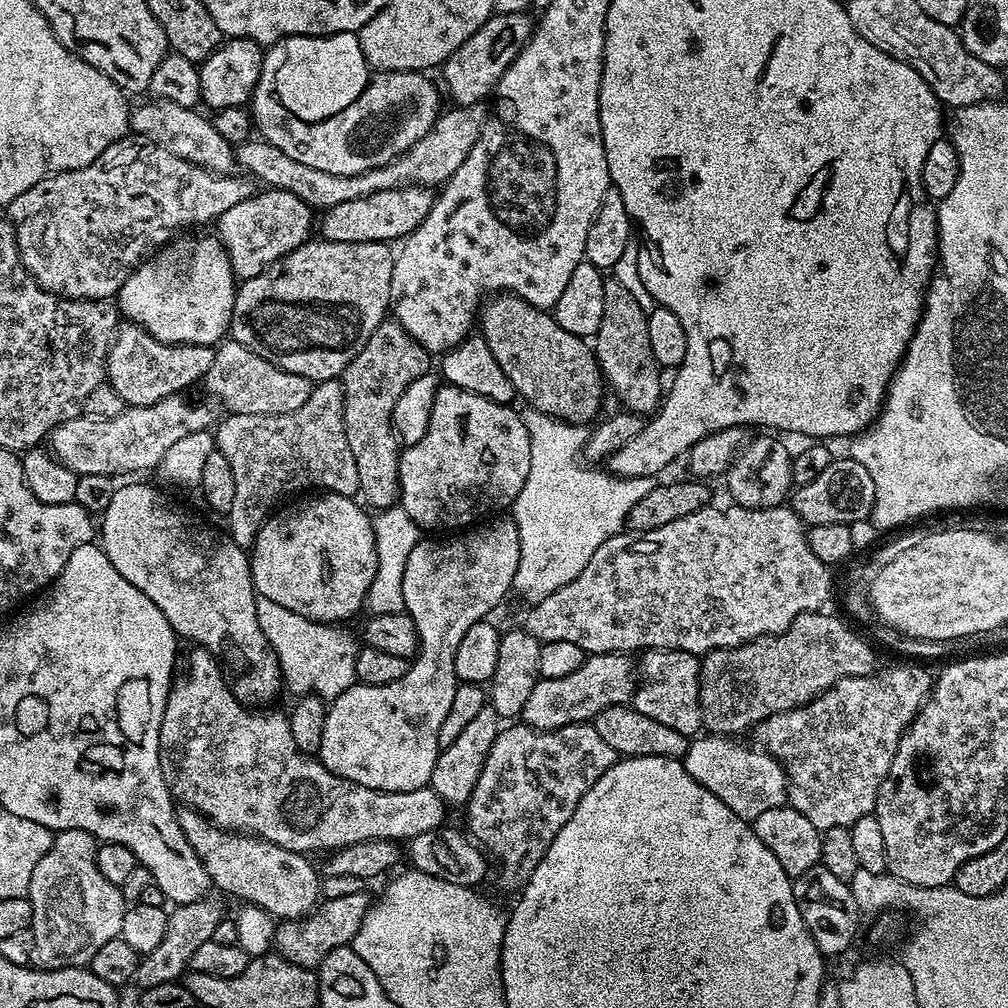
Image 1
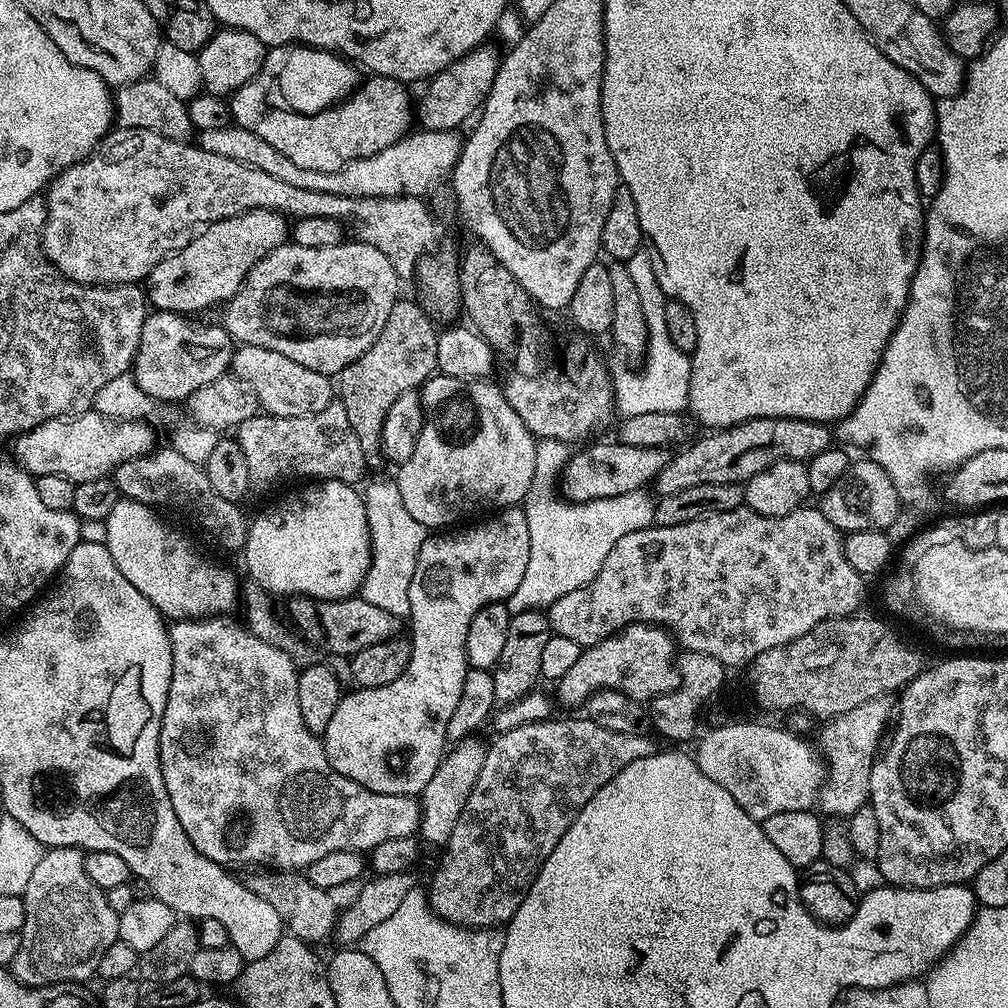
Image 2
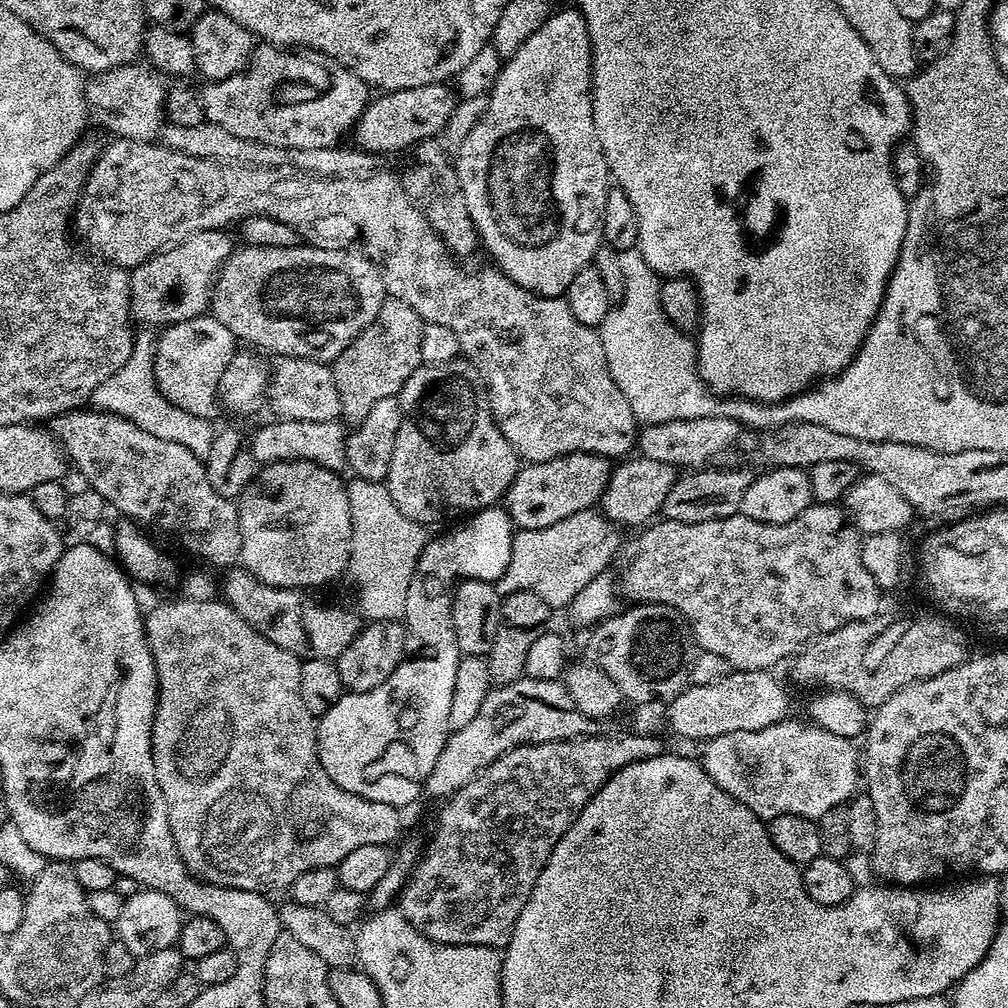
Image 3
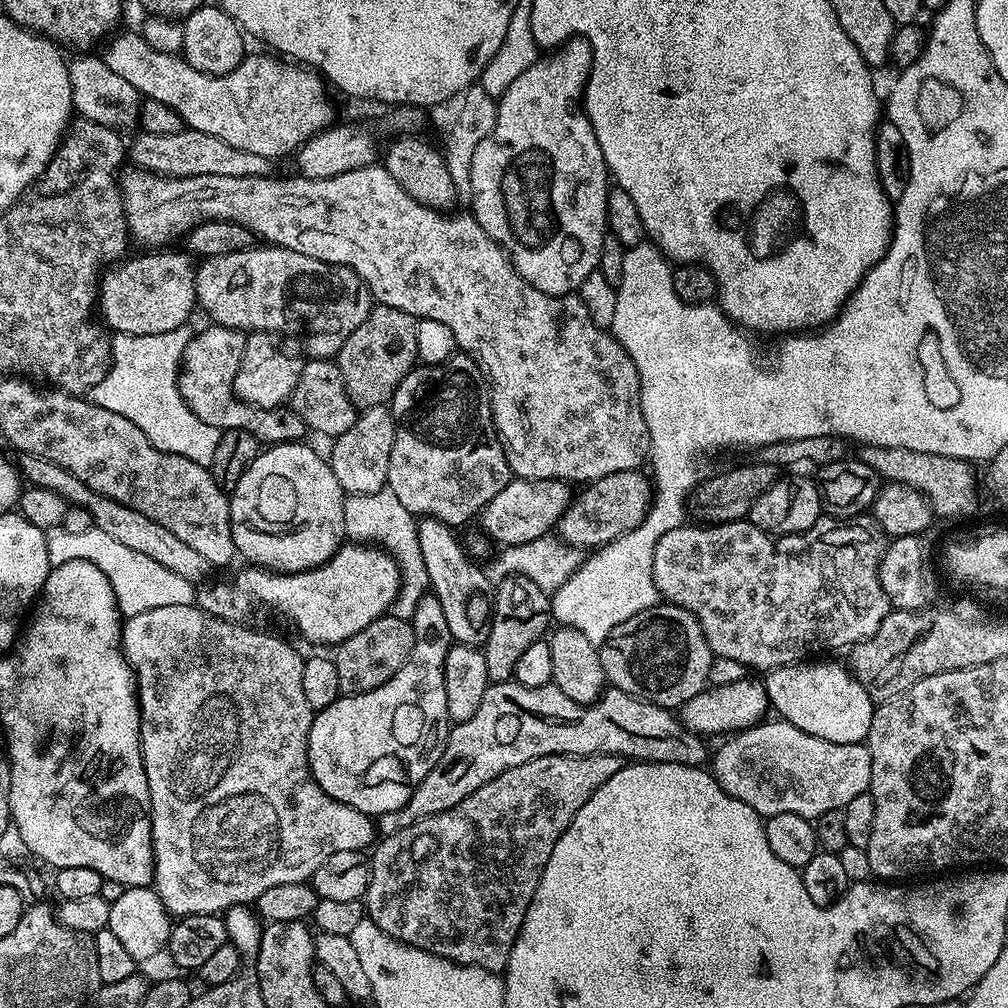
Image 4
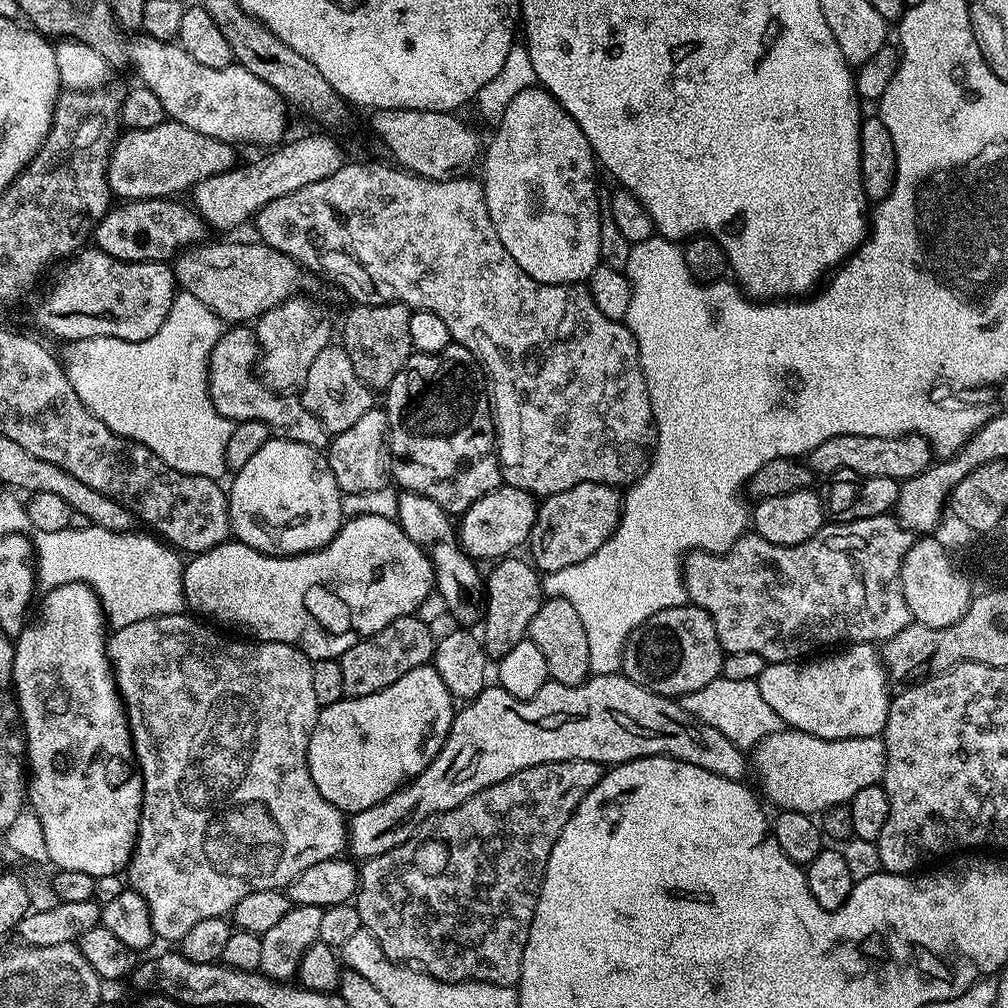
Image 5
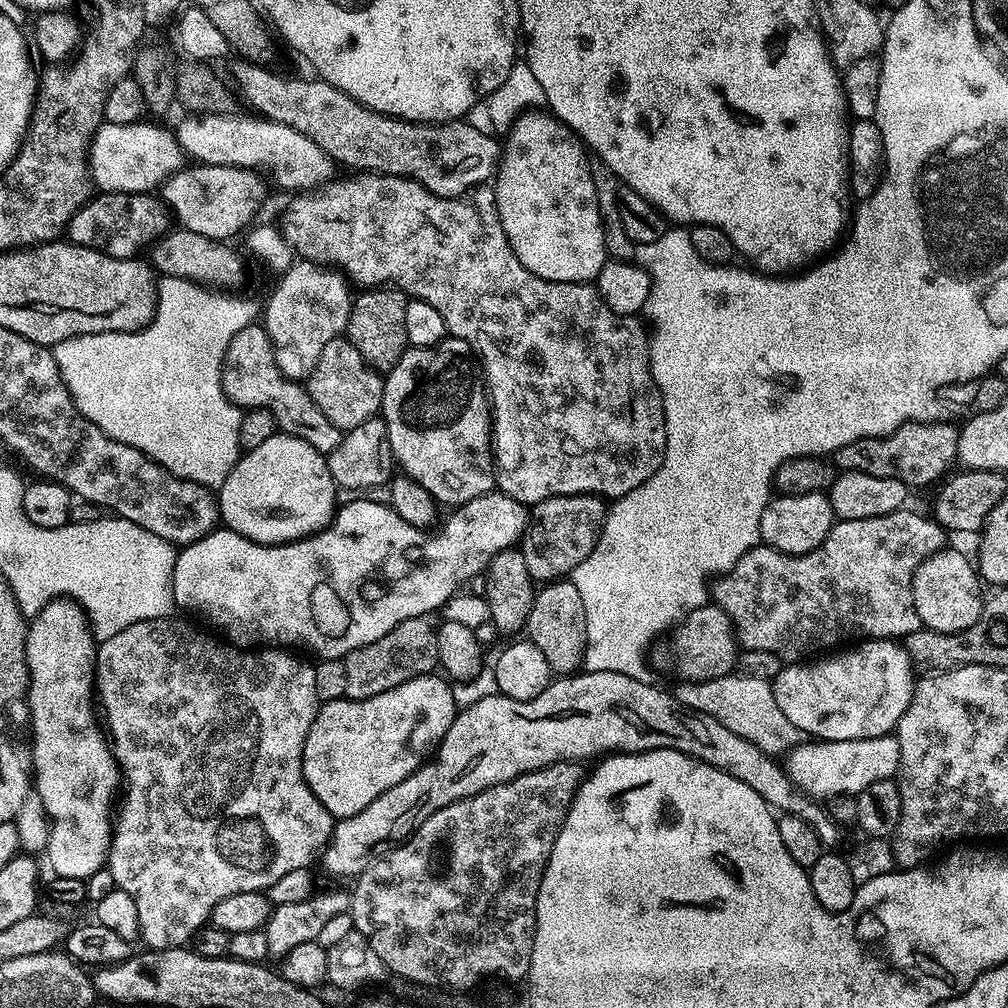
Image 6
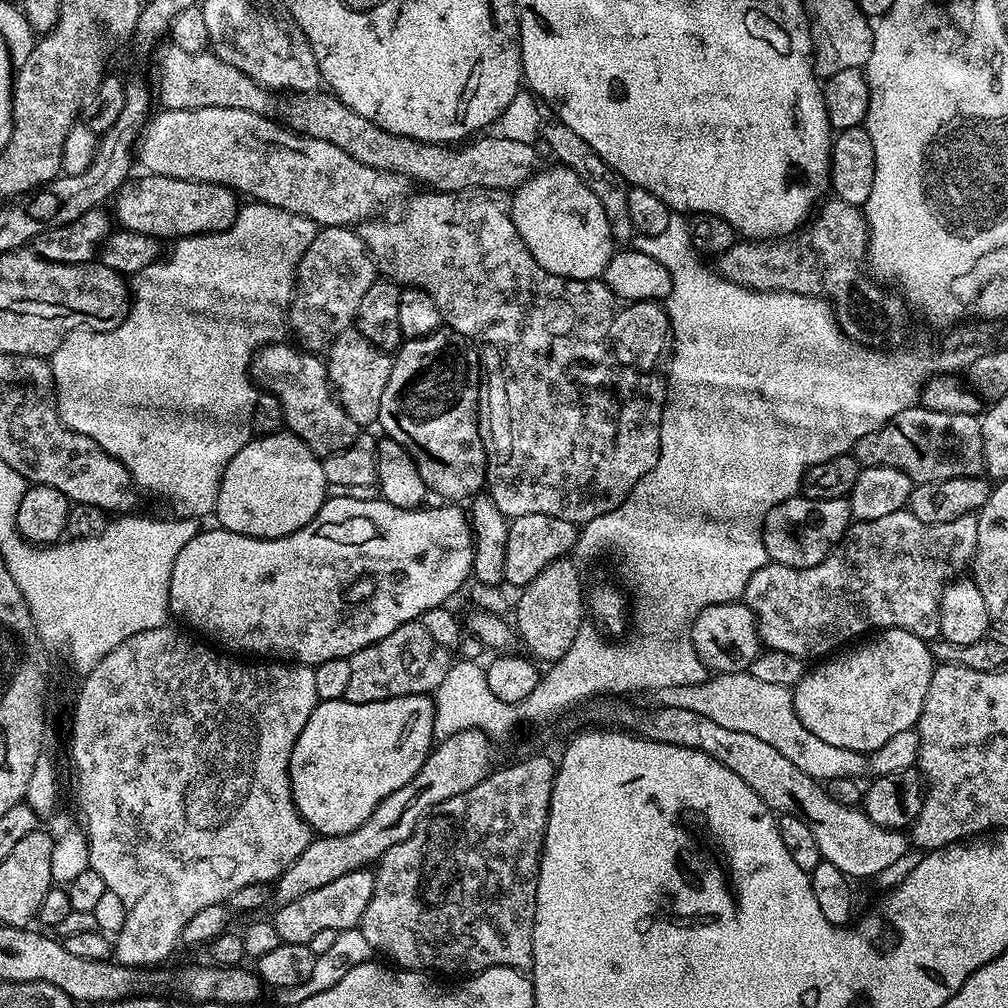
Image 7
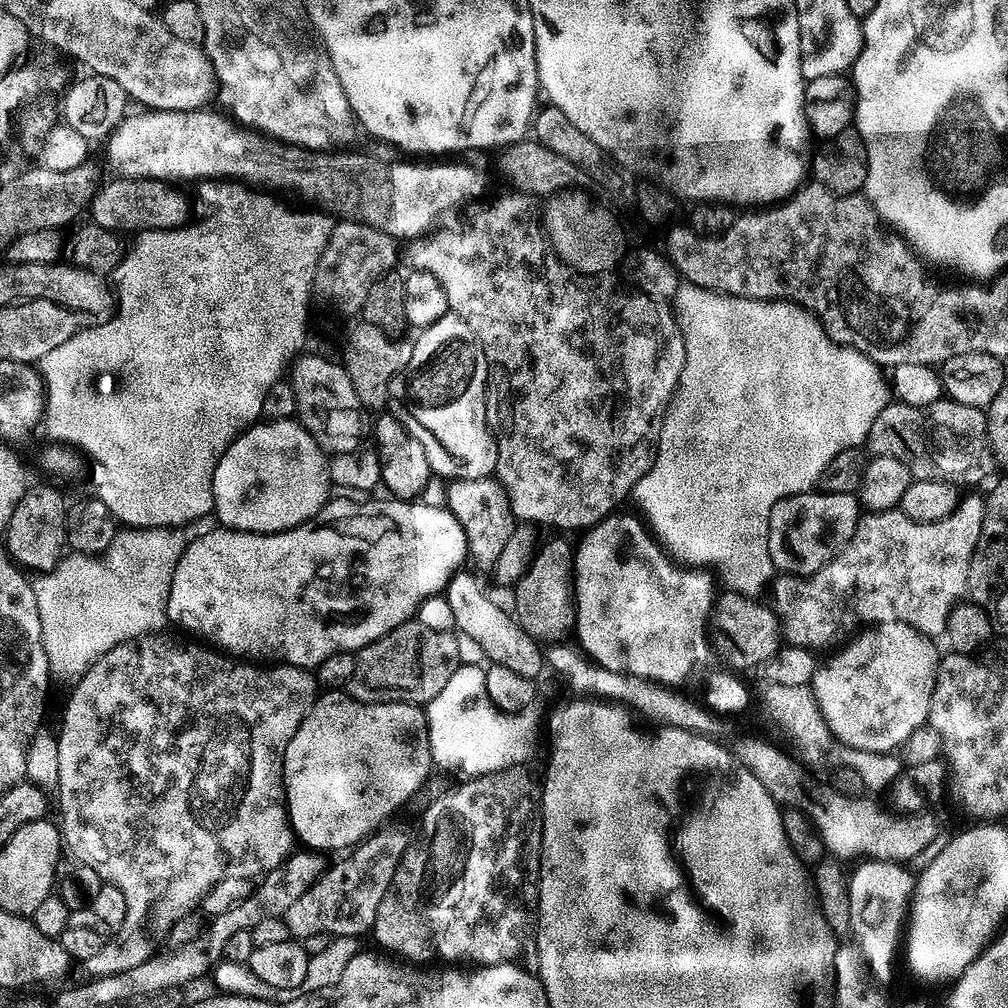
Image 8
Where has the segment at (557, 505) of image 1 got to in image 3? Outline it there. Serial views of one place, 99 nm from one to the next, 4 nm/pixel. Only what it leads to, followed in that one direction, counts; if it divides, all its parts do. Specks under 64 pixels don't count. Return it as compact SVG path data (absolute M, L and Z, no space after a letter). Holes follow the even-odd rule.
M586 509L542 531L520 530L512 539L510 566L496 582L501 596L516 592L537 594L556 610L571 605L574 597L596 576L603 575L619 546L619 527L599 511Z

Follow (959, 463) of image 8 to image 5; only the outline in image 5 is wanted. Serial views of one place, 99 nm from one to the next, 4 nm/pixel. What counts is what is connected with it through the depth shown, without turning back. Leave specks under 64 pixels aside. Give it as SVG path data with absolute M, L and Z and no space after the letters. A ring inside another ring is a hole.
M842 434L838 438L826 438L808 453L806 464L817 477L833 476L838 470L854 470L870 478L894 478L906 481L927 472L934 463L934 449L924 436L867 436L866 434Z

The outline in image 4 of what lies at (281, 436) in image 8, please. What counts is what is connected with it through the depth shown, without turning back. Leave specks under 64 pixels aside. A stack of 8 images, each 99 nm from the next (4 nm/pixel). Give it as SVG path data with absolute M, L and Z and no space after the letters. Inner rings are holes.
M304 442L274 444L265 447L255 456L248 469L230 489L228 509L230 526L234 534L234 546L249 565L266 568L270 572L305 572L308 568L319 568L345 543L344 502L346 494L334 478L334 470Z

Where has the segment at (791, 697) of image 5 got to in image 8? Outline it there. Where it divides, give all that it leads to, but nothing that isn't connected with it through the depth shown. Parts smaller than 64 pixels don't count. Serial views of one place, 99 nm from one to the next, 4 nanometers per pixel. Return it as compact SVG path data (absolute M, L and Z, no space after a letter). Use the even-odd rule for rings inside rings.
M895 626L885 627L881 632L884 632L881 636L869 635L864 638L869 640L861 639L835 658L829 659L825 663L829 664L821 672L819 669L808 684L810 704L814 707L815 717L823 719L824 728L830 738L849 749L863 753L891 753L896 748L896 743L899 745L906 741L917 727L923 725L936 677L938 653L932 649L935 648L933 641L924 640L910 630Z

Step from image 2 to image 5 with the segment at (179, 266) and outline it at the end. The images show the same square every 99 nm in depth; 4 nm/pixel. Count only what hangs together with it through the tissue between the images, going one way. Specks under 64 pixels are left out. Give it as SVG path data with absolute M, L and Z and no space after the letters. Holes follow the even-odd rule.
M95 246L85 247L63 265L64 272L48 288L48 293L36 304L36 324L44 332L57 336L63 342L85 340L86 338L122 338L126 342L142 342L154 334L166 322L172 300L178 291L176 273L167 263L159 260L130 262L119 260L101 252Z

